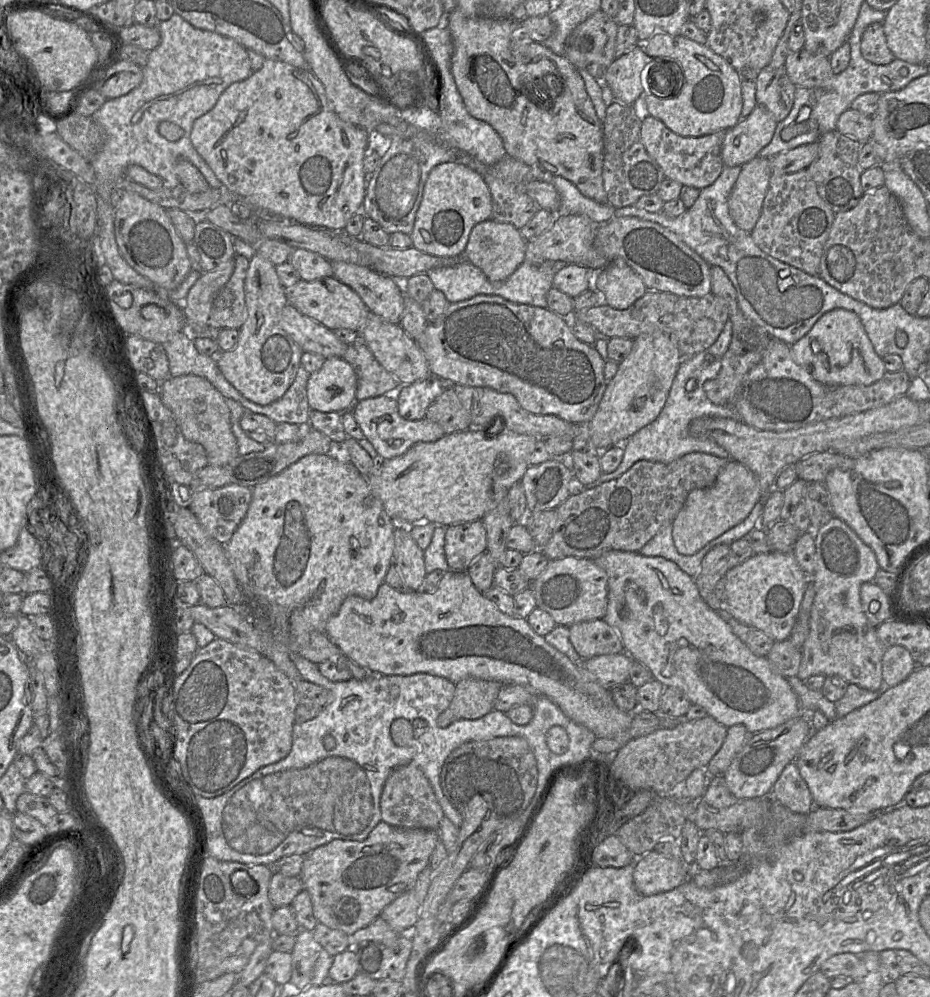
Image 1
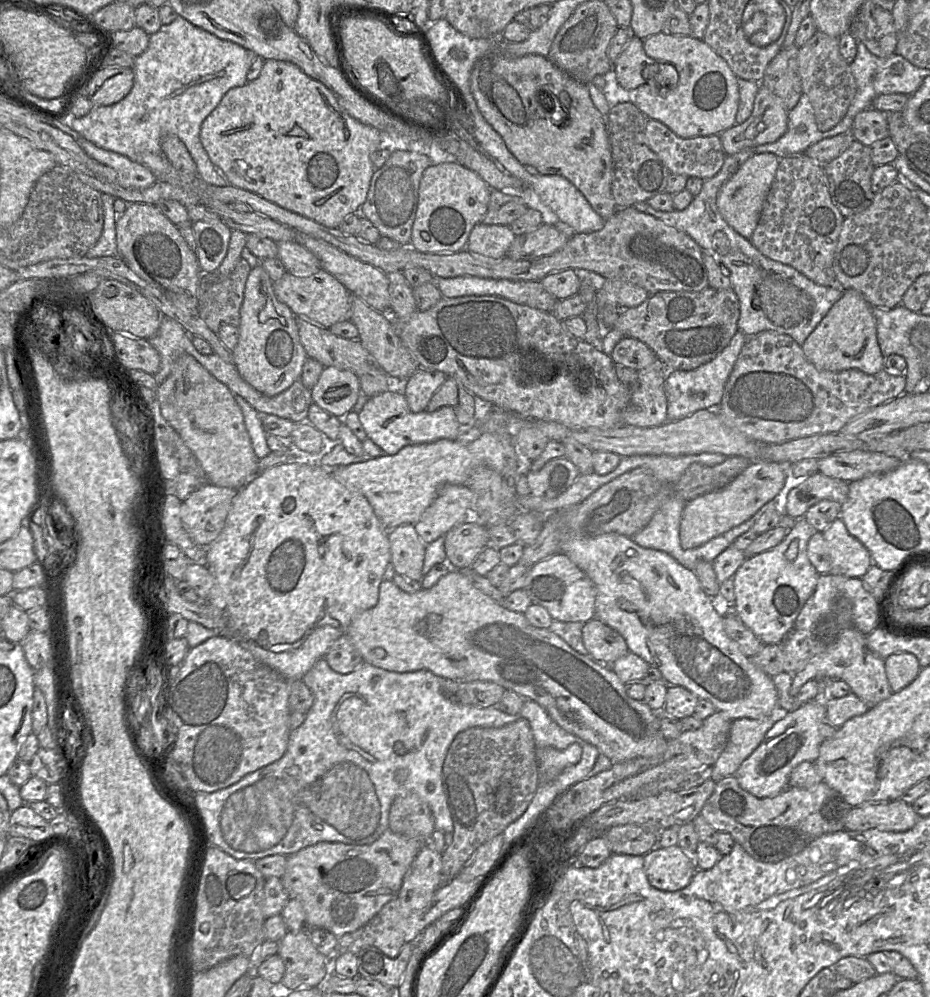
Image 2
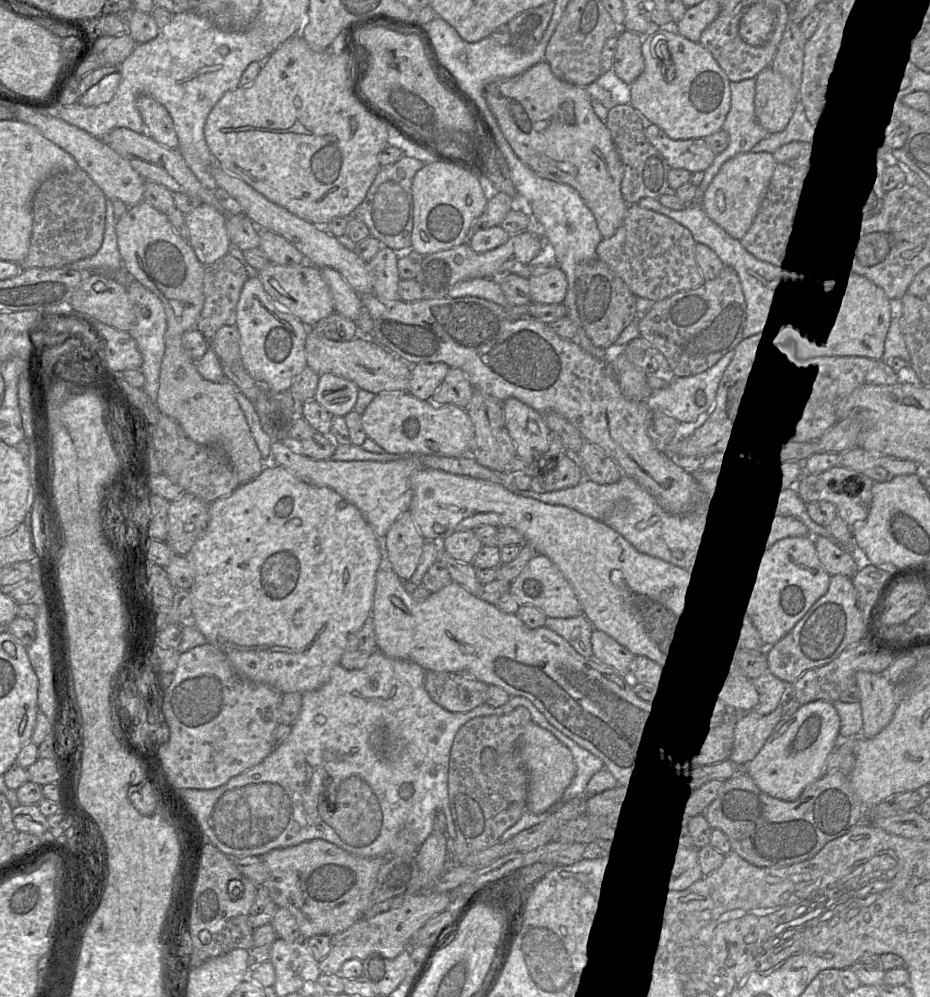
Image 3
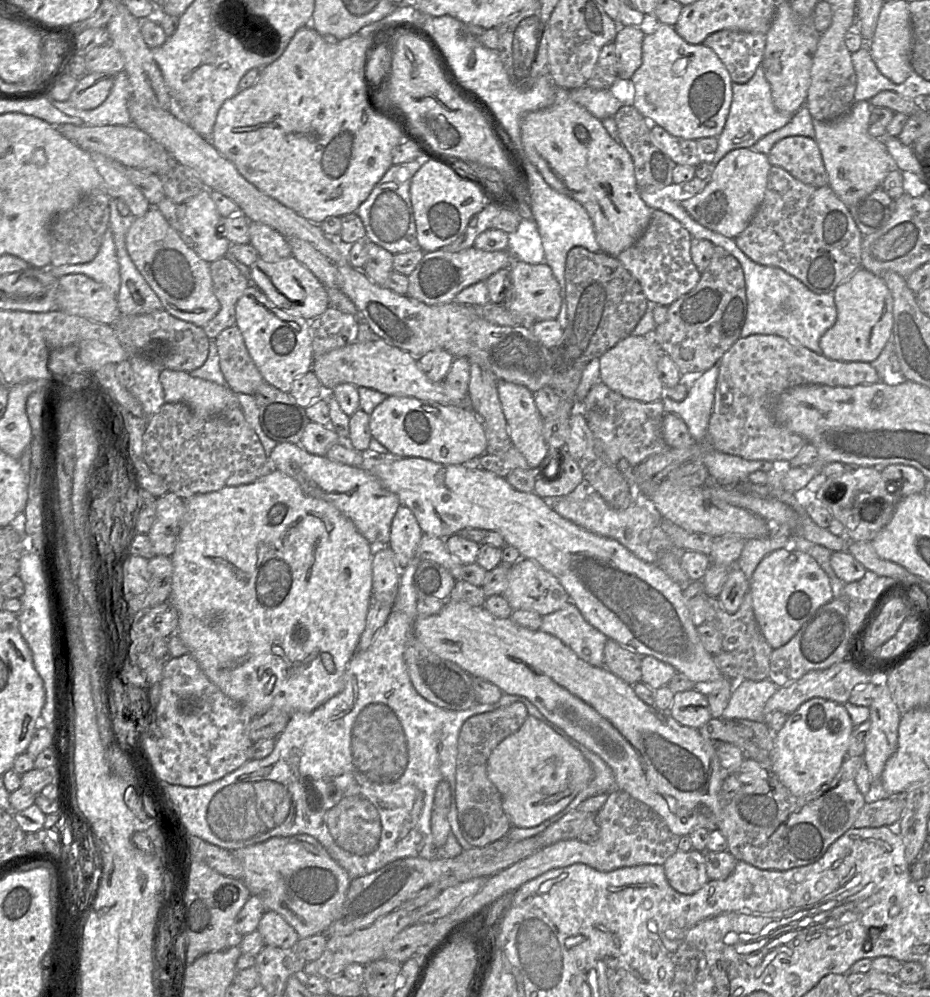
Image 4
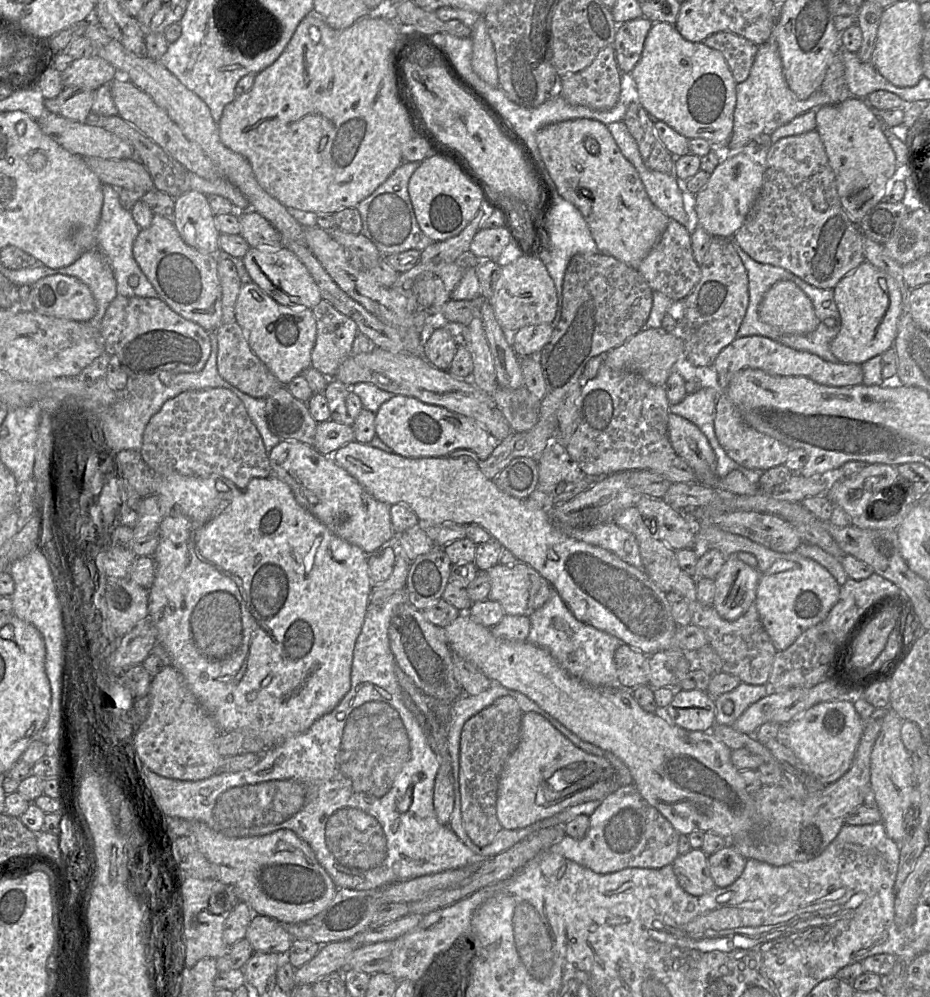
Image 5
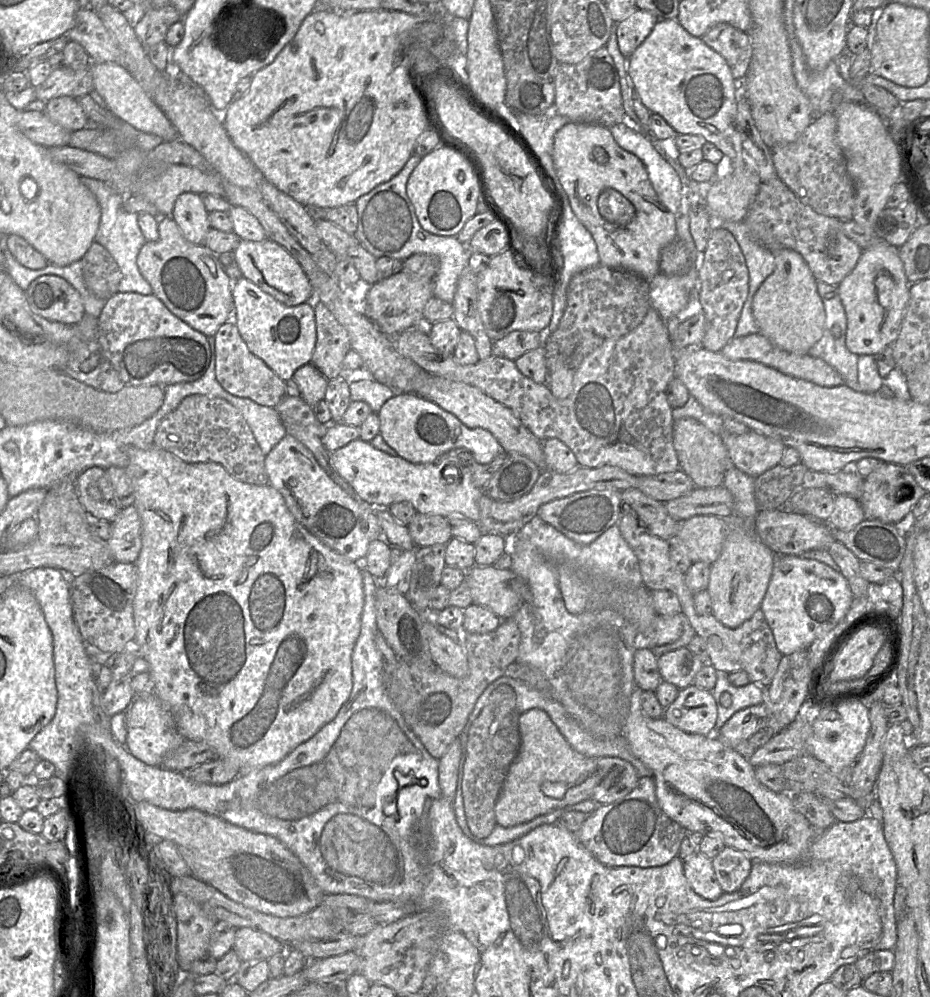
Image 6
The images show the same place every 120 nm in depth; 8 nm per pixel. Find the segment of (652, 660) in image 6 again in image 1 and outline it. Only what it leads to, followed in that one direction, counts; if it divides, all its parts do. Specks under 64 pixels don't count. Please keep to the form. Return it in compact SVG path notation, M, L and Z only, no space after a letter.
M604 619L580 622L569 628L569 639L584 660L624 651L618 632Z

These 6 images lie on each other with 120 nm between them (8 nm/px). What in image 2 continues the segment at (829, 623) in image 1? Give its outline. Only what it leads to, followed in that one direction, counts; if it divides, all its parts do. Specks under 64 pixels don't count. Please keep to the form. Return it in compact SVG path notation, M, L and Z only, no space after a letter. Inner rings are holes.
M838 518L822 532L831 561L830 574L862 578L872 565L865 546L853 537L844 522ZM838 597L835 600L835 613L842 628L841 632L823 653L813 657L803 670L793 675L789 693L795 698L800 688L812 679L839 679L846 682L851 691L870 709L893 693L887 679L884 659L867 648L867 635L864 635L853 626L852 604L847 598Z

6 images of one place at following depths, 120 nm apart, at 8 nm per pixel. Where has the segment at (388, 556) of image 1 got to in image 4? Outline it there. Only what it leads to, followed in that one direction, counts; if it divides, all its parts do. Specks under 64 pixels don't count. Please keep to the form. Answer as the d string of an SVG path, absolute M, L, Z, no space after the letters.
M277 469L252 483L226 486L218 491L193 495L183 501L186 513L175 552L171 556L172 585L166 602L177 610L176 633L206 677L228 697L242 704L252 717L262 715L271 708L281 709L290 715L295 712L309 713L341 692L344 688L344 673L357 652L357 645L366 625L372 595L374 547L336 507L325 500L305 494L296 480Z

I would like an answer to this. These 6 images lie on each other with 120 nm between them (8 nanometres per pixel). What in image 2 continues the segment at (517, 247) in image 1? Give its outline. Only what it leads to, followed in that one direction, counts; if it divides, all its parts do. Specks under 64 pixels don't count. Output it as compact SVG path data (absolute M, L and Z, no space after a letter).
M478 223L470 232L466 249L472 253L499 259L506 256L514 238L509 226Z

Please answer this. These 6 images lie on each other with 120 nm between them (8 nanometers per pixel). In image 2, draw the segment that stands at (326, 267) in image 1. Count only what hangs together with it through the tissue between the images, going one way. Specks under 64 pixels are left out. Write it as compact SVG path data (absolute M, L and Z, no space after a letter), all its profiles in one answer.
M296 241L277 243L277 258L283 263L286 272L295 276L309 276L321 269L317 257Z

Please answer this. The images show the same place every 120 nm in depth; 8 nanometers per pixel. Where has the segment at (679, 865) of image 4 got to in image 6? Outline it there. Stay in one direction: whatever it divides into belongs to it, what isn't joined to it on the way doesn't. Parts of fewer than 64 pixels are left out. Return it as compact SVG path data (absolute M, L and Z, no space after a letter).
M700 852L684 861L684 875L693 891L704 899L717 900L724 893L716 879L712 860Z

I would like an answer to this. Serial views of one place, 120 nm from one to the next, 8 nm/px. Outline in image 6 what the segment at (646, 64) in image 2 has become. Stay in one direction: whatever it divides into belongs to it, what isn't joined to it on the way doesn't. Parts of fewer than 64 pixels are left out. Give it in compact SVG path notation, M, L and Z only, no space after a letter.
M637 8L617 24L617 41L623 56L631 56L652 32L658 20L653 13Z

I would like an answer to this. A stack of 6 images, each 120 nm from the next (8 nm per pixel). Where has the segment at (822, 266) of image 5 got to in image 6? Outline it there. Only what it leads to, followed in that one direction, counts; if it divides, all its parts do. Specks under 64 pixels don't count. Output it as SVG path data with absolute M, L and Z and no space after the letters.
M779 178L761 182L743 220L751 235L769 246L785 247L798 252L815 279L837 286L856 266L863 249L848 238L842 230L841 220L814 211L801 202Z

